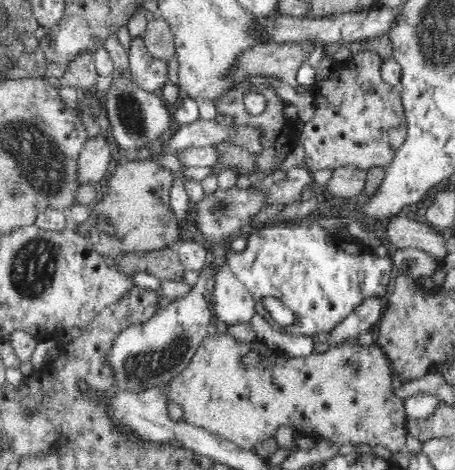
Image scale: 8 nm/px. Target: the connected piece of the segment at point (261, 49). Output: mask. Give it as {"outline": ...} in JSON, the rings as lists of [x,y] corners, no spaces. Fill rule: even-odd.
{"outline":[[[311,40],[277,43],[263,41],[249,49],[243,49],[235,59],[235,67],[225,73],[225,80],[243,82],[249,76],[275,75],[281,81],[287,81],[298,88],[296,75],[299,67],[307,61],[309,54],[317,47]]]}

